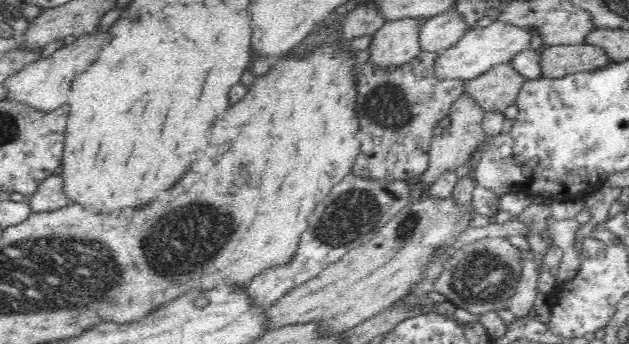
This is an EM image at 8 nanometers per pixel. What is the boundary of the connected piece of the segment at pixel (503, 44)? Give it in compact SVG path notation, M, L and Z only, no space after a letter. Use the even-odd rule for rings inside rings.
M498 20L478 24L463 34L454 46L439 51L434 74L436 78L458 78L464 81L478 78L492 66L510 63L518 53L530 48L530 36L530 31Z

